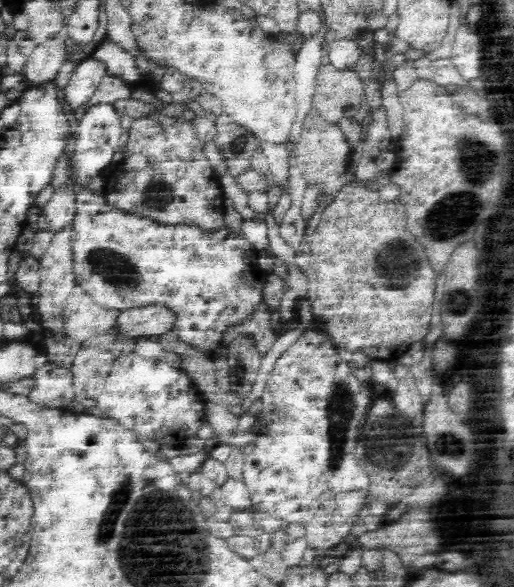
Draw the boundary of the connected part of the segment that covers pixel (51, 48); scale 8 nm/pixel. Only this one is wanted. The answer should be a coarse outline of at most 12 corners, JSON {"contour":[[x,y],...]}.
{"contour":[[67,22],[37,45],[22,72],[33,86],[52,81],[65,58]]}

